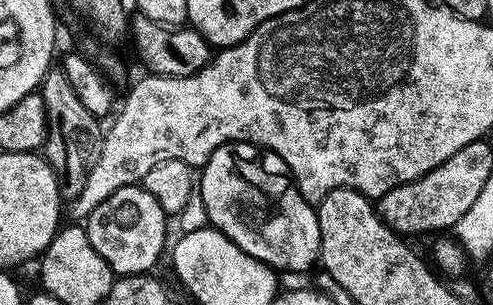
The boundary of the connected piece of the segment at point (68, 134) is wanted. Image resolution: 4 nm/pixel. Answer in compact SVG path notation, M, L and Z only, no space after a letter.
M52 66L45 73L38 95L45 101L45 117L47 118L47 141L45 158L57 177L59 194L70 201L85 189L85 177L88 167L97 165L97 157L101 153L101 145L105 134L99 128L100 120L77 98L73 85L69 85L69 77L65 77L62 66Z

